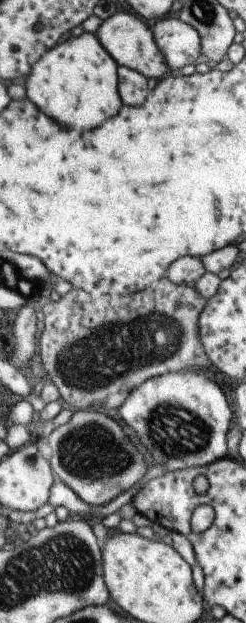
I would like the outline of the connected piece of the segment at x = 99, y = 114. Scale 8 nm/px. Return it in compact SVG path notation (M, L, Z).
M82 33L79 37L68 37L47 49L31 65L29 75L25 77L25 95L39 107L47 117L67 125L69 129L87 131L95 123L103 123L113 115L121 101L117 97L117 65L99 45L93 33Z

